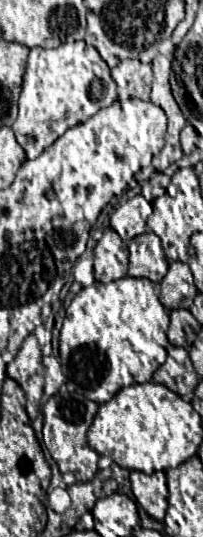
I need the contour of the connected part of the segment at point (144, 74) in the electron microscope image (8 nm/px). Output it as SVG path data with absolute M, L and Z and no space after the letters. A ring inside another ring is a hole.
M134 59L122 61L111 69L111 75L117 85L120 101L128 99L128 97L140 97L143 101L150 100L153 81L151 64L140 63Z

